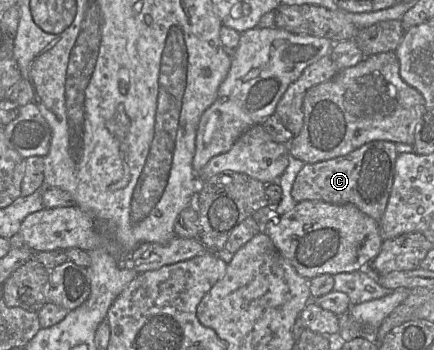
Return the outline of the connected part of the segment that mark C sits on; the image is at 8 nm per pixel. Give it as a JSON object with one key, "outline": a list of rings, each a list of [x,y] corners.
{"outline":[[[378,140],[366,143],[344,156],[317,163],[305,163],[293,183],[292,198],[296,203],[323,201],[332,204],[352,204],[379,222],[392,190],[397,156],[395,143]]]}

